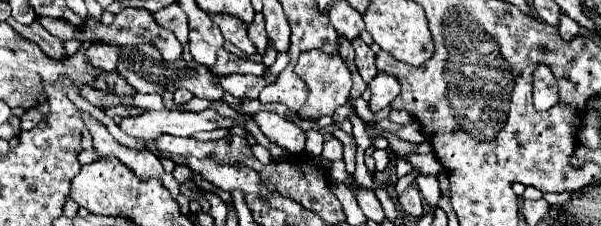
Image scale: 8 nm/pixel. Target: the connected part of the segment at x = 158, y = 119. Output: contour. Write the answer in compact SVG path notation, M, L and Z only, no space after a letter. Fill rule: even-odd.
M161 110L161 112L143 112L135 118L123 118L121 130L133 138L157 138L161 134L173 136L193 136L201 130L231 128L237 126L235 120L219 116L215 110L203 112L179 112L179 110Z

